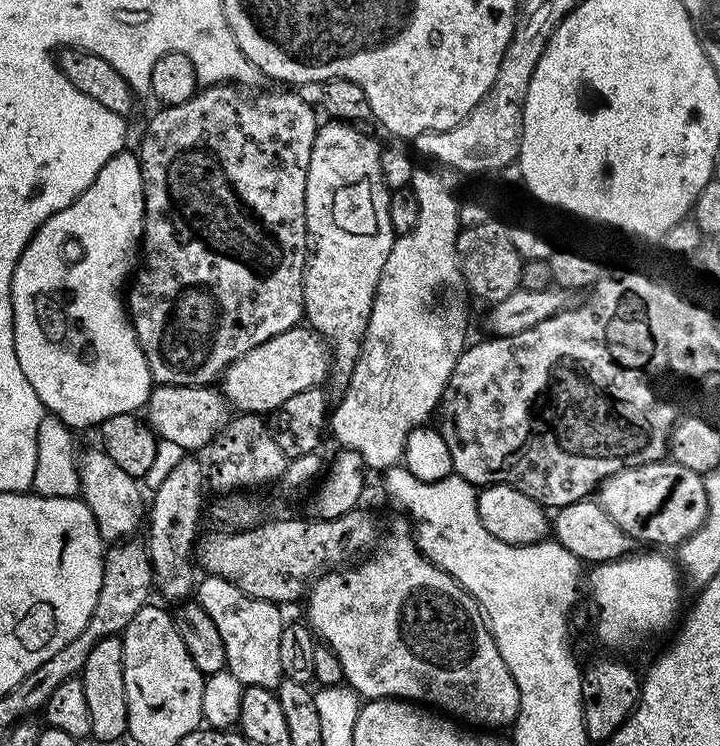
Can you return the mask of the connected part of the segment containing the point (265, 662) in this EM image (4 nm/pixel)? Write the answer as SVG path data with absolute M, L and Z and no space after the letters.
M205 575L195 585L194 600L210 614L210 622L218 626L222 634L222 646L226 646L226 668L241 686L262 686L276 689L285 679L281 667L280 645L286 618L281 605L258 598L250 598L234 582L226 578Z

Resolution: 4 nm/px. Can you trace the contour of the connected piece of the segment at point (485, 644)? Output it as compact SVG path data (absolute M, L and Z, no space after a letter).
M407 519L404 520L393 522L392 529L389 530L388 537L384 540L384 548L377 547L367 558L361 559L351 566L341 567L339 570L325 571L311 581L306 592L306 600L308 596L308 618L306 618L308 628L337 656L344 676L343 683L352 688L357 696L365 701L402 700L415 702L417 705L439 710L441 713L447 714L449 717L455 718L476 730L500 730L496 728L506 727L505 729L507 729L509 726L515 725L520 713L518 686L514 682L506 662L502 662L502 654L494 642L492 631L488 628L488 622L484 618L480 603L453 576L446 574L446 570L442 570L436 564L431 564L420 553L420 547L416 545L413 525Z

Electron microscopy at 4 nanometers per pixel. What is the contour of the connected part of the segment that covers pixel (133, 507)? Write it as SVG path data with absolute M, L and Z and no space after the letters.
M103 450L88 452L79 457L80 496L84 504L94 514L100 538L105 542L123 542L133 535L136 527L141 527L146 516L145 501L140 501L137 477L126 474Z

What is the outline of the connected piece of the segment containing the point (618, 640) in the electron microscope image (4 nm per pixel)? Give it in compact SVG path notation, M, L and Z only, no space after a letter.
M660 550L640 551L644 552L637 551L620 560L595 565L589 576L587 573L586 584L592 587L595 611L601 612L600 616L598 614L595 617L594 631L597 638L608 647L605 649L628 648L651 632L664 632L668 627L671 629L681 615L682 572L677 561L673 557L671 560L668 557L671 555Z

